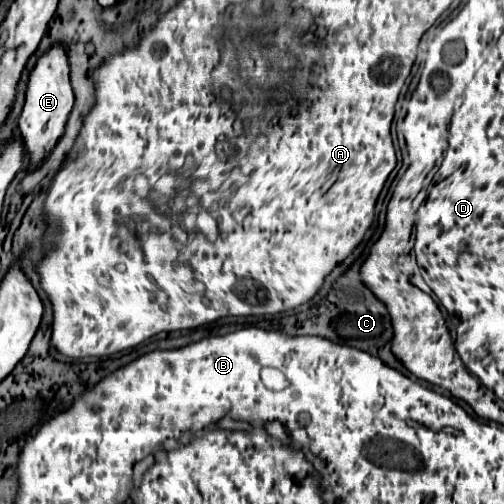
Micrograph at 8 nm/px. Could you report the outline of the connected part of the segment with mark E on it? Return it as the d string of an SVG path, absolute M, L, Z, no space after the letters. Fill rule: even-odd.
M56 45L48 51L48 55L44 53L38 59L28 79L26 105L20 117L20 135L28 155L28 167L26 167L28 171L34 171L36 167L40 167L44 159L50 155L50 151L56 147L56 143L64 135L66 121L72 107L74 107L74 91L68 77L68 59L66 59L64 47Z

